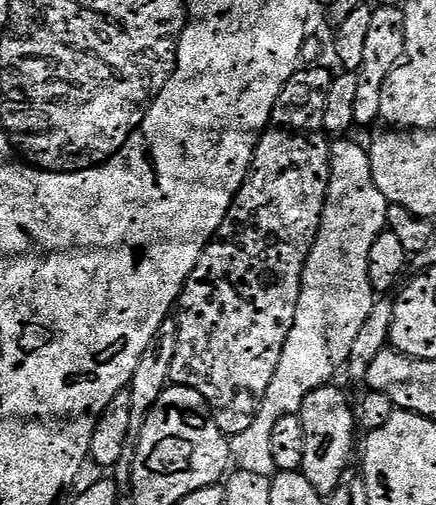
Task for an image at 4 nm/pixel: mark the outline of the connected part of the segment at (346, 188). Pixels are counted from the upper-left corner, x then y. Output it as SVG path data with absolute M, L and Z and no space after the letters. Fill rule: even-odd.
M336 138L330 144L328 196L324 199L324 213L320 219L316 241L304 267L298 310L294 314L294 326L286 338L286 346L282 350L278 370L274 370L274 378L270 378L270 386L250 422L250 430L242 430L242 434L233 436L230 440L231 459L235 467L242 472L270 477L276 475L274 458L270 455L270 430L274 430L274 422L278 422L278 418L297 415L306 394L331 385L335 381L332 379L335 378L339 368L341 371L347 365L350 350L354 346L354 338L358 335L358 330L362 330L374 303L374 293L370 286L370 274L366 270L366 262L370 258L370 246L374 246L380 233L385 231L390 205L382 194L382 190L374 186L367 147L363 143L355 144L348 139L352 138Z

